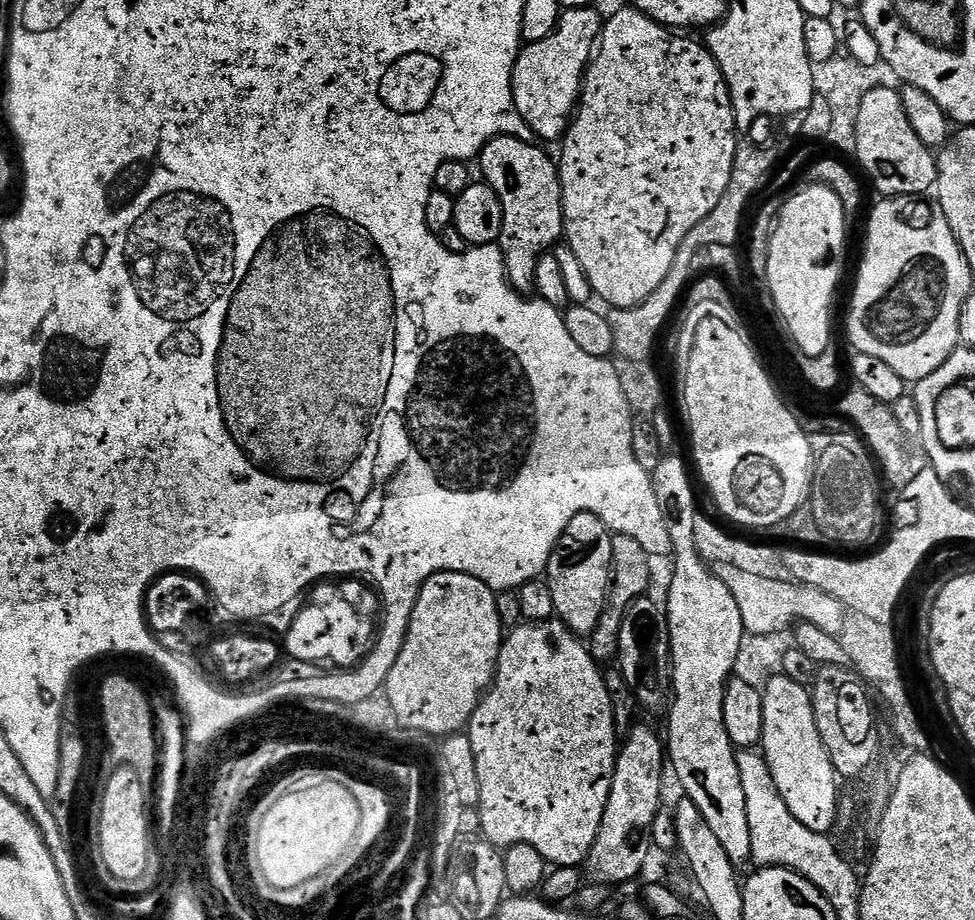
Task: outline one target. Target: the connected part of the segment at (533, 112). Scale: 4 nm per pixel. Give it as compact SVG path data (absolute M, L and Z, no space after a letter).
M595 7L569 8L560 17L560 24L555 32L551 32L542 42L525 43L520 49L520 57L516 59L510 91L514 94L514 110L524 119L524 127L533 132L541 141L559 141L567 132L569 124L574 119L574 113L580 103L584 86L584 73L594 59L602 31L602 16L596 13Z

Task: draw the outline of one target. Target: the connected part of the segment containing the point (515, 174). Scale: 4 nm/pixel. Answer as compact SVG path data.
M499 136L480 151L478 165L484 171L483 183L488 184L498 194L504 211L502 234L498 241L498 251L504 255L504 269L513 292L532 294L536 290L536 271L538 262L549 255L561 243L564 236L564 203L560 188L560 169L557 161L552 160L539 148L541 145L527 144L527 139L519 136Z

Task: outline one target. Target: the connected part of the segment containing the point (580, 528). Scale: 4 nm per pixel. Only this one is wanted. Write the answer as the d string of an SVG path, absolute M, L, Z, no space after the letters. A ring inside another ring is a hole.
M578 514L570 518L570 526L566 526L562 538L556 543L556 550L546 569L546 581L553 594L555 615L561 624L565 624L570 631L581 638L591 637L602 618L604 605L608 603L608 589L612 579L612 538L613 533L608 531L602 518L594 514Z

